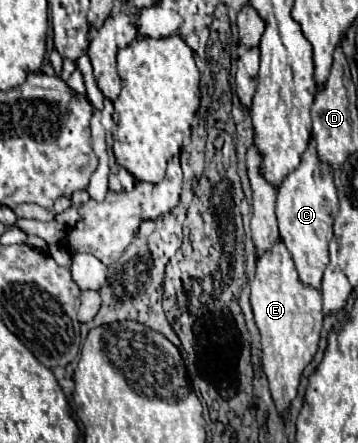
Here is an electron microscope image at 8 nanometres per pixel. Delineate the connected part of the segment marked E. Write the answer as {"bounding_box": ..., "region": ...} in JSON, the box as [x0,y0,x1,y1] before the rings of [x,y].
{"bounding_box":[251,238,323,414],"region":[[[277,238],[277,242],[257,258],[257,272],[251,280],[251,306],[261,334],[261,364],[267,374],[275,406],[285,414],[289,402],[297,396],[303,368],[317,352],[323,312],[321,292],[299,280],[295,262],[281,238]]]}

